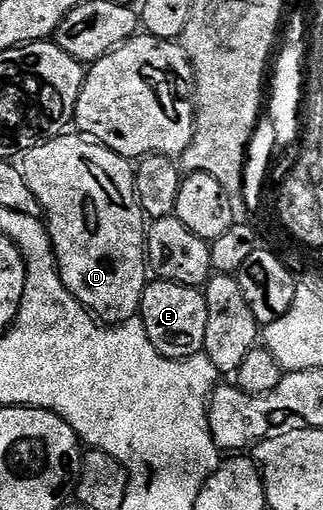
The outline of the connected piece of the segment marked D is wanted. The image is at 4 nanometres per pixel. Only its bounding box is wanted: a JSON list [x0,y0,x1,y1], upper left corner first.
[20,134,148,326]

